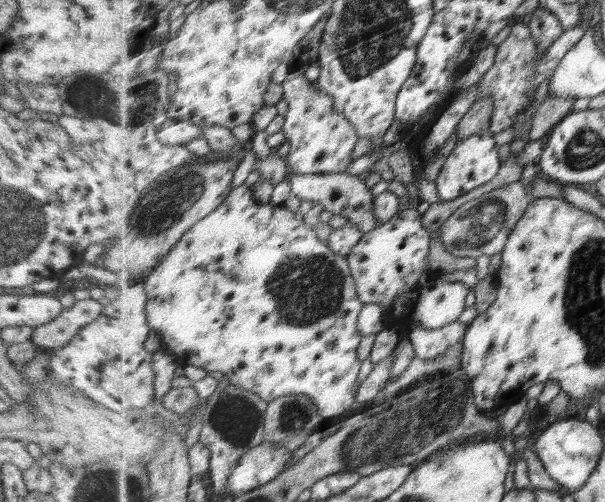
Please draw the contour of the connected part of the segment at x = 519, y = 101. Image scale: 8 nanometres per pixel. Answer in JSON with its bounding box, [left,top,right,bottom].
[478,19,588,134]

